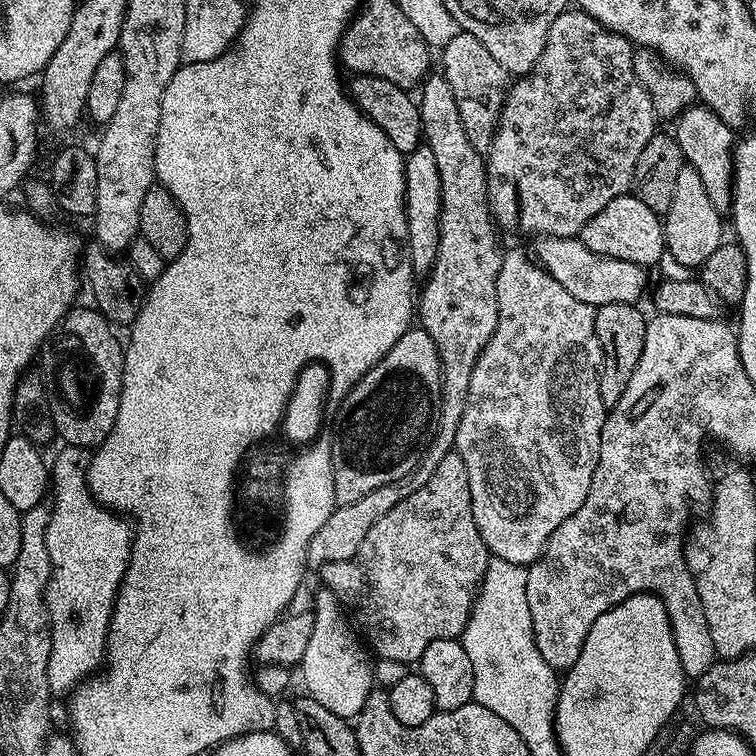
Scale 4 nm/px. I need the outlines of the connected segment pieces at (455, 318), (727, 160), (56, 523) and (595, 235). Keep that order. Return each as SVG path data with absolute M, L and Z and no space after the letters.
M442 74L429 75L419 92L422 140L434 152L441 182L440 241L426 276L428 281L420 292L419 323L428 331L430 338L436 343L436 351L440 353L439 371L442 373L442 380L444 376L444 405L441 408L439 405L438 427L411 476L395 484L378 486L378 490L362 494L358 502L333 508L330 518L326 518L326 523L318 529L318 534L310 538L308 564L312 566L351 560L358 546L362 546L362 538L366 538L370 526L374 526L374 522L382 518L382 514L386 514L394 506L398 506L398 502L402 502L405 496L430 482L430 474L434 474L434 470L442 466L442 458L453 451L458 422L468 400L470 374L482 350L490 342L498 322L496 283L502 247L496 241L498 228L494 223L492 210L488 207L488 169L485 157L466 134L458 114L458 104L454 102L454 92L450 90L450 84Z
M695 103L685 109L681 116L674 121L674 139L680 148L680 155L684 157L685 165L698 170L698 178L702 178L702 186L710 202L722 214L727 213L732 206L732 181L734 179L734 129L714 110L710 110L702 103Z
M65 447L50 460L52 517L46 526L52 577L44 592L44 606L52 630L48 687L53 693L67 693L105 663L108 627L116 593L128 569L134 535L133 525L123 515L97 504L88 493L84 473L88 470L89 449Z
M625 194L606 202L606 206L602 206L602 210L598 210L598 214L594 214L590 222L586 222L578 238L590 250L594 250L594 254L634 262L641 266L658 263L660 255L665 255L666 252L661 217L635 194Z

